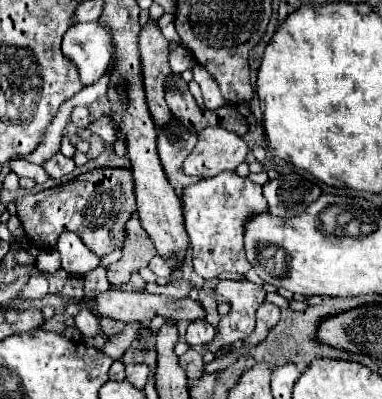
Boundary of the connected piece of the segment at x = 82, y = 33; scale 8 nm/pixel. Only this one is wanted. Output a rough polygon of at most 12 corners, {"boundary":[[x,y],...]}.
{"boundary":[[83,22],[69,28],[63,52],[81,82],[93,84],[113,58],[109,26]]}

